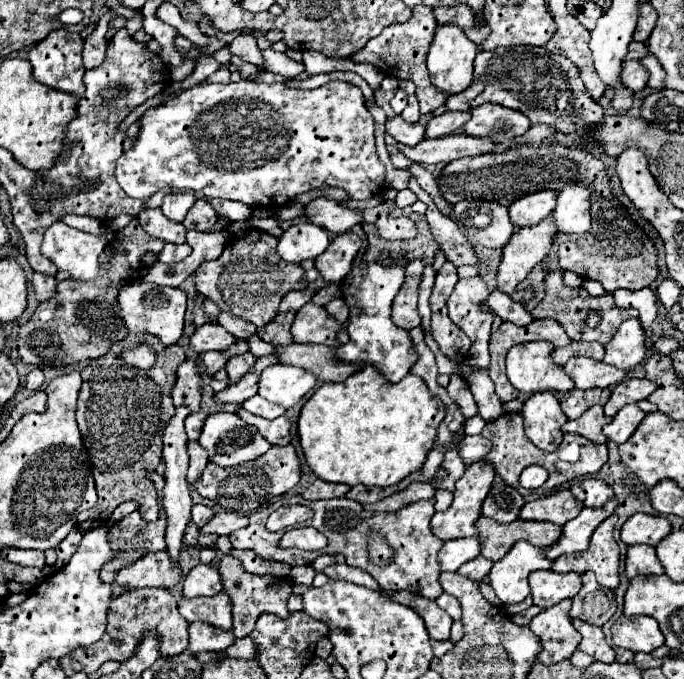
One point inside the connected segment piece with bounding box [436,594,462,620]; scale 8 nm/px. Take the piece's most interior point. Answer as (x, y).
(446, 602)

